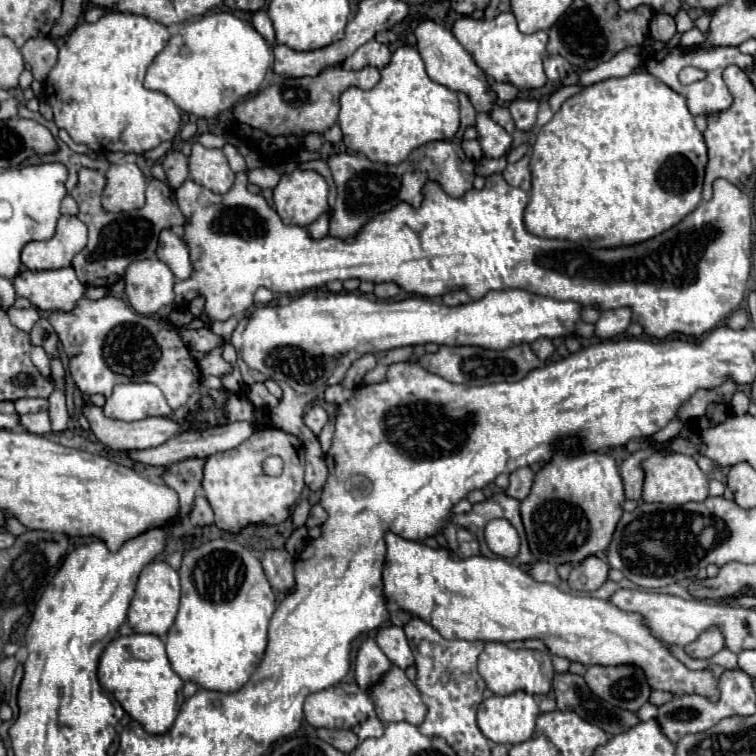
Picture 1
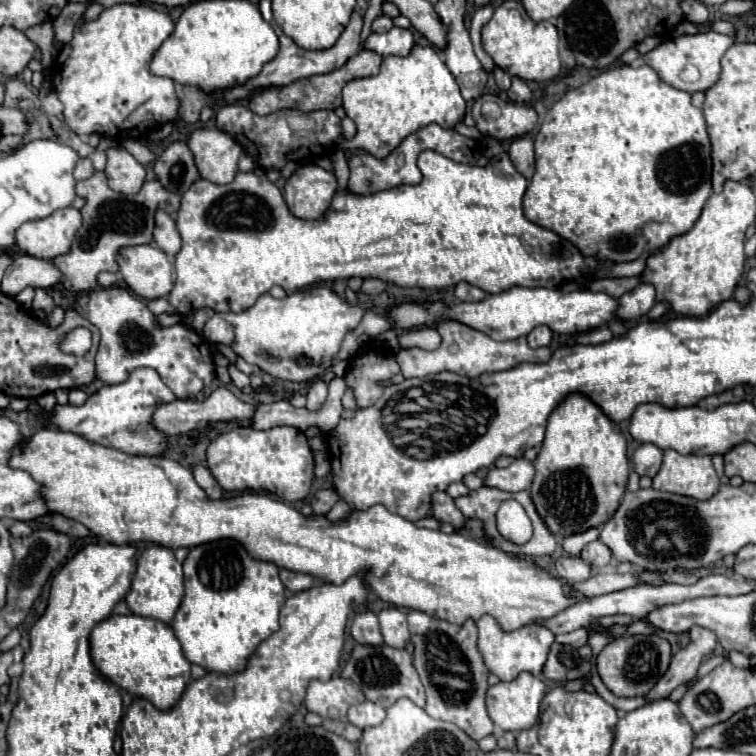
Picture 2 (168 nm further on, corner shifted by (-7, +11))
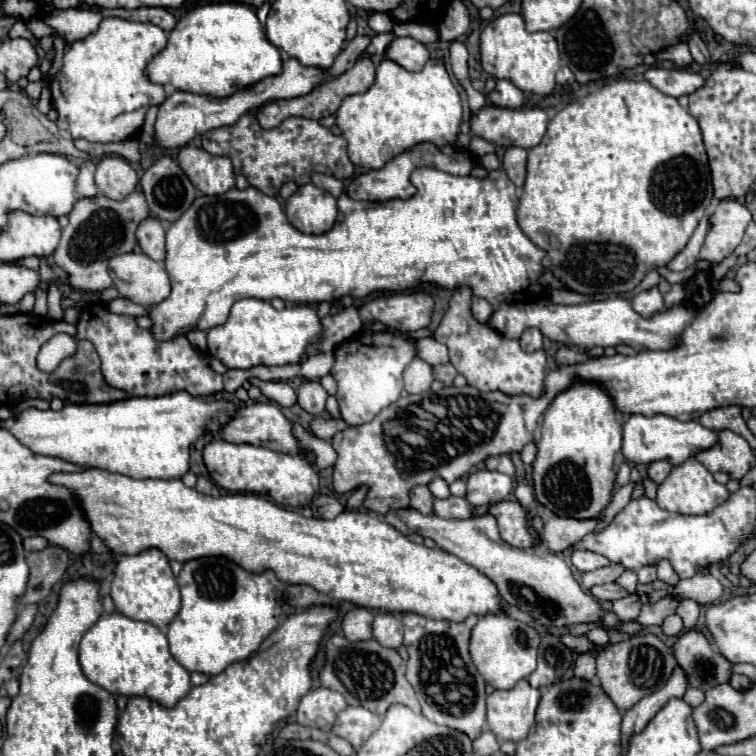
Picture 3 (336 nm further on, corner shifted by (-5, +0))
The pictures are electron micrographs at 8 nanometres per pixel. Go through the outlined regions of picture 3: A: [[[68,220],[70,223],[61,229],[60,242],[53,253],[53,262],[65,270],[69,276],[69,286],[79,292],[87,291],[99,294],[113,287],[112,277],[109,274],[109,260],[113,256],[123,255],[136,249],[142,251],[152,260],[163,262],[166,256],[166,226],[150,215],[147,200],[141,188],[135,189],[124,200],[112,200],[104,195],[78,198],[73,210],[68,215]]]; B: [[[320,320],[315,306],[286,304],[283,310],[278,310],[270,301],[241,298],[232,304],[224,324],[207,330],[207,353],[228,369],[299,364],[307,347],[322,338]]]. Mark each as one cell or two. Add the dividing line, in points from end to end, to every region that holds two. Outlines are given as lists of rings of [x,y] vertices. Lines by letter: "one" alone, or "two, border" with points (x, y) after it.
A: two, border (149, 215), (135, 230), (134, 235), (137, 248)
B: one

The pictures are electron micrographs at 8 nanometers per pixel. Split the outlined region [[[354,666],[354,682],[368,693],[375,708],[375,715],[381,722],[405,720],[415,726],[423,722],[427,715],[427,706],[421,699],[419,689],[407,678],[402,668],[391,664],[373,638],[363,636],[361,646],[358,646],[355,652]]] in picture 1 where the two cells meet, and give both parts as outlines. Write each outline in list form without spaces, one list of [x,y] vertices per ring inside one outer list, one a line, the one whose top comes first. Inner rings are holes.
[[[363,636],[361,646],[358,646],[355,652],[354,666],[354,682],[368,693],[371,685],[375,684],[392,664],[373,638]]]
[[[392,665],[371,685],[368,696],[381,722],[405,720],[419,726],[427,715],[427,706],[417,686],[405,674],[402,668]]]

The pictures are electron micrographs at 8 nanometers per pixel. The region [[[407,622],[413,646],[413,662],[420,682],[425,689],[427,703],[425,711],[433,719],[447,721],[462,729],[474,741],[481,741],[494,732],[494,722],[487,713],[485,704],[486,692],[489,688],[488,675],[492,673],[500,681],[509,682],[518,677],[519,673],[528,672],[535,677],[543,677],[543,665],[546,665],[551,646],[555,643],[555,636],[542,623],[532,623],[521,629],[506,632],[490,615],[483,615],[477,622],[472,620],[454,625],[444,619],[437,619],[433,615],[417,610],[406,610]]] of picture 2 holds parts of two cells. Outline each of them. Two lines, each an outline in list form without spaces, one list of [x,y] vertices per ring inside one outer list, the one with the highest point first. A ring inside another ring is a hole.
[[[406,610],[413,646],[413,662],[425,689],[425,711],[433,719],[447,721],[462,729],[474,741],[494,732],[494,722],[485,704],[489,670],[478,649],[478,627],[469,620],[454,625],[417,610]]]
[[[483,615],[477,622],[478,649],[489,672],[497,675],[500,681],[509,682],[518,677],[519,673],[528,672],[535,677],[543,677],[543,665],[546,665],[555,636],[542,623],[532,623],[521,629],[506,632],[490,615]]]

